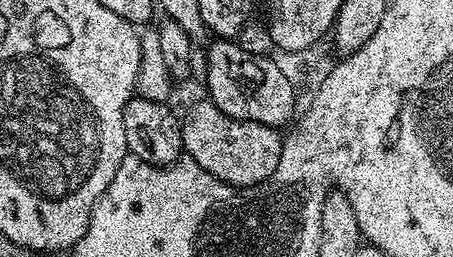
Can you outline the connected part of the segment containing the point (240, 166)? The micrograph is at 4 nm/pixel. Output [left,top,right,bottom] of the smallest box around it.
[181,99,284,188]

